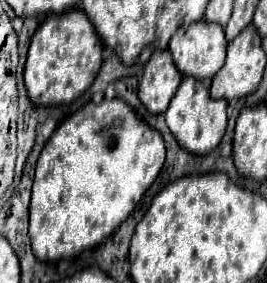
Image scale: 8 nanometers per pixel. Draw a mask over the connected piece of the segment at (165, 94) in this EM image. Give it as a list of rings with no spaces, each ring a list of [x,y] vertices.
[[[156,51],[156,55],[152,55],[144,67],[138,97],[152,115],[160,115],[168,109],[180,81],[182,75],[176,71],[176,67],[172,67],[172,55],[168,55],[168,51]]]

